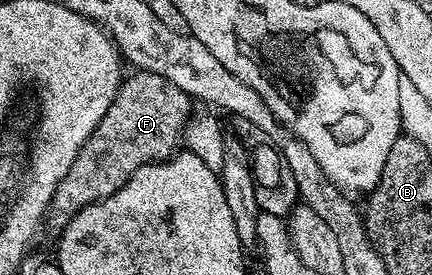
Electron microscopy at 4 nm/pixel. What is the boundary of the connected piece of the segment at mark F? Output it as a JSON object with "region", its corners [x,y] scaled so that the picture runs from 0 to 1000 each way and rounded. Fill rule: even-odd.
{"region":[[[313,251],[308,265],[303,284],[299,273],[273,316],[273,342],[259,364],[241,436],[185,538],[167,611],[157,611],[157,625],[144,644],[144,665],[120,713],[116,753],[106,760],[104,804],[111,811],[111,836],[116,822],[125,858],[141,855],[144,833],[197,749],[266,705],[326,604],[340,604],[345,589],[375,589],[382,575],[398,571],[424,527],[426,476],[433,469],[444,411],[444,389],[440,389],[444,360],[424,327],[407,320],[398,291],[380,291],[380,276],[361,276],[361,262]]]}

